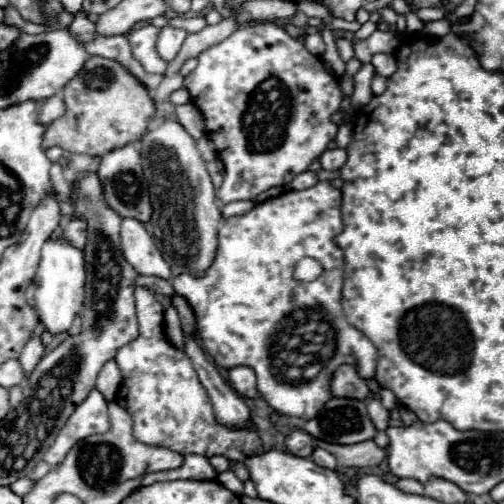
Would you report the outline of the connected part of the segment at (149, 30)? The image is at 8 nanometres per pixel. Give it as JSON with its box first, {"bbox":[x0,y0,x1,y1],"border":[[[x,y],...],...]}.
{"bbox":[129,24,167,74],"border":[[[145,24],[143,28],[129,34],[129,44],[133,48],[133,56],[141,60],[141,66],[149,74],[163,74],[167,70],[167,62],[163,62],[155,50],[159,36],[159,28],[153,24]]]}

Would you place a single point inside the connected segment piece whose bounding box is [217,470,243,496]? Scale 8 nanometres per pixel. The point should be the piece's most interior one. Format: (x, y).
(228, 479)

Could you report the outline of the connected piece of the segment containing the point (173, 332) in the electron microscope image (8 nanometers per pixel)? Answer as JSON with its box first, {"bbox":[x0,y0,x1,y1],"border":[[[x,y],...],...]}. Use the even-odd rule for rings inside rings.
{"bbox":[165,304,183,348],"border":[[[173,304],[165,308],[165,334],[171,338],[171,342],[177,348],[183,348],[183,330],[181,330],[181,320],[177,316],[177,310]]]}

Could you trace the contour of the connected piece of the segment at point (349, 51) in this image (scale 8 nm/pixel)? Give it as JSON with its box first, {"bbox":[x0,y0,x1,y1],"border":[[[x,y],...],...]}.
{"bbox":[336,38,355,62],"border":[[[339,38],[336,40],[337,48],[339,48],[339,56],[343,58],[343,62],[349,62],[355,52],[353,52],[352,42],[348,41],[345,38]]]}

